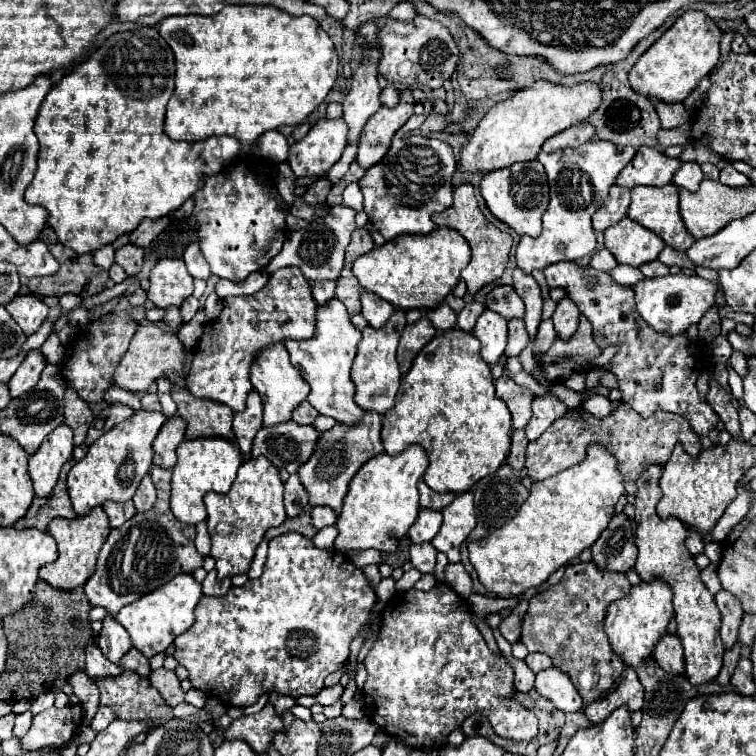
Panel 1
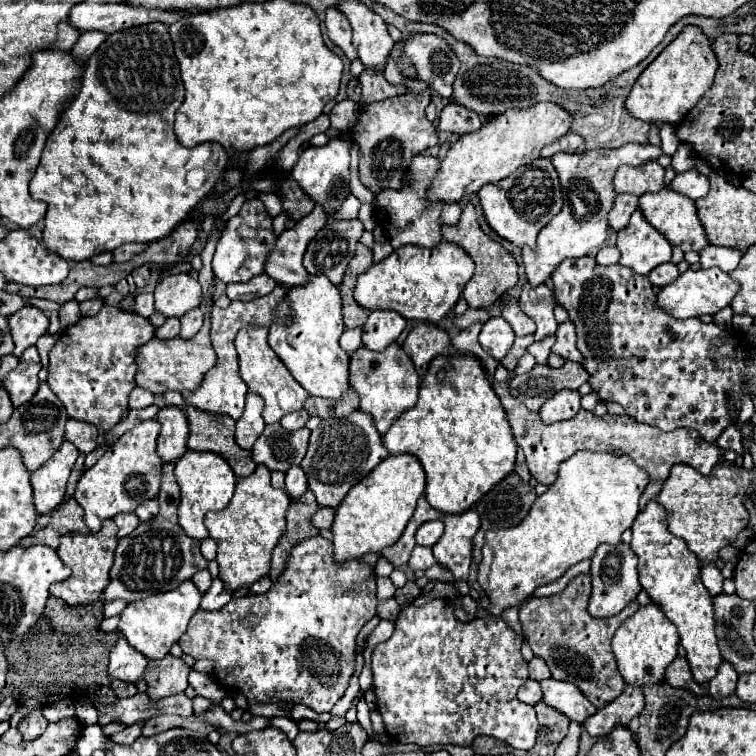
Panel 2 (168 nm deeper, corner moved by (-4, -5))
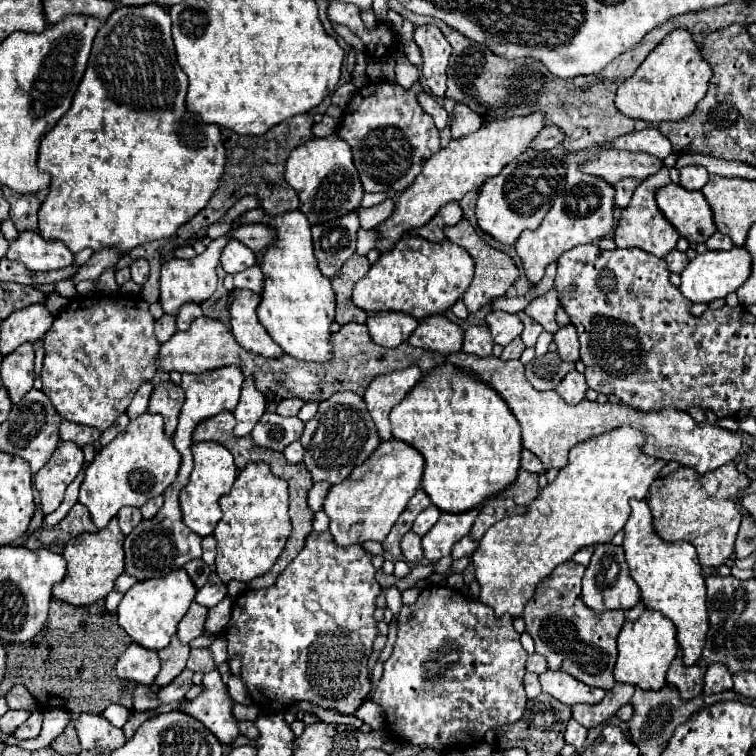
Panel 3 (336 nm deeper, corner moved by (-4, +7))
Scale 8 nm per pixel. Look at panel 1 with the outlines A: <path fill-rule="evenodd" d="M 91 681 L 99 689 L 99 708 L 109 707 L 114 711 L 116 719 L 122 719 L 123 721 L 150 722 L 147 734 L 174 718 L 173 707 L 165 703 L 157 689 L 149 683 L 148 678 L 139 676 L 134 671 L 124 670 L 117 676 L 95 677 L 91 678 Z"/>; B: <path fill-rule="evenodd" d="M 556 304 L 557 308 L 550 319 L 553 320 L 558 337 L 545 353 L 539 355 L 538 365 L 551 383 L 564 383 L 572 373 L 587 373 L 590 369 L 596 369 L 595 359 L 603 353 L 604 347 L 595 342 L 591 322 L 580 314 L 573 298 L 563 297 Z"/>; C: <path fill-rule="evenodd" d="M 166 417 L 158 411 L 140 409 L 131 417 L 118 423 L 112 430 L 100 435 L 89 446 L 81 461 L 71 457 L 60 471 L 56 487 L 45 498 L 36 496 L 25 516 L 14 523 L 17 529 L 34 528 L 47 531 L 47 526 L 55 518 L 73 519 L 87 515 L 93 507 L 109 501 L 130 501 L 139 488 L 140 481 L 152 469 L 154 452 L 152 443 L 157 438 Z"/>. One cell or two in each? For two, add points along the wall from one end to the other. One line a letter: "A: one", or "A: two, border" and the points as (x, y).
A: one
B: two, border (580, 314), (572, 335), (565, 339), (560, 336), (558, 337)
C: two, border (75, 462), (67, 473), (66, 487), (72, 509), (76, 515)

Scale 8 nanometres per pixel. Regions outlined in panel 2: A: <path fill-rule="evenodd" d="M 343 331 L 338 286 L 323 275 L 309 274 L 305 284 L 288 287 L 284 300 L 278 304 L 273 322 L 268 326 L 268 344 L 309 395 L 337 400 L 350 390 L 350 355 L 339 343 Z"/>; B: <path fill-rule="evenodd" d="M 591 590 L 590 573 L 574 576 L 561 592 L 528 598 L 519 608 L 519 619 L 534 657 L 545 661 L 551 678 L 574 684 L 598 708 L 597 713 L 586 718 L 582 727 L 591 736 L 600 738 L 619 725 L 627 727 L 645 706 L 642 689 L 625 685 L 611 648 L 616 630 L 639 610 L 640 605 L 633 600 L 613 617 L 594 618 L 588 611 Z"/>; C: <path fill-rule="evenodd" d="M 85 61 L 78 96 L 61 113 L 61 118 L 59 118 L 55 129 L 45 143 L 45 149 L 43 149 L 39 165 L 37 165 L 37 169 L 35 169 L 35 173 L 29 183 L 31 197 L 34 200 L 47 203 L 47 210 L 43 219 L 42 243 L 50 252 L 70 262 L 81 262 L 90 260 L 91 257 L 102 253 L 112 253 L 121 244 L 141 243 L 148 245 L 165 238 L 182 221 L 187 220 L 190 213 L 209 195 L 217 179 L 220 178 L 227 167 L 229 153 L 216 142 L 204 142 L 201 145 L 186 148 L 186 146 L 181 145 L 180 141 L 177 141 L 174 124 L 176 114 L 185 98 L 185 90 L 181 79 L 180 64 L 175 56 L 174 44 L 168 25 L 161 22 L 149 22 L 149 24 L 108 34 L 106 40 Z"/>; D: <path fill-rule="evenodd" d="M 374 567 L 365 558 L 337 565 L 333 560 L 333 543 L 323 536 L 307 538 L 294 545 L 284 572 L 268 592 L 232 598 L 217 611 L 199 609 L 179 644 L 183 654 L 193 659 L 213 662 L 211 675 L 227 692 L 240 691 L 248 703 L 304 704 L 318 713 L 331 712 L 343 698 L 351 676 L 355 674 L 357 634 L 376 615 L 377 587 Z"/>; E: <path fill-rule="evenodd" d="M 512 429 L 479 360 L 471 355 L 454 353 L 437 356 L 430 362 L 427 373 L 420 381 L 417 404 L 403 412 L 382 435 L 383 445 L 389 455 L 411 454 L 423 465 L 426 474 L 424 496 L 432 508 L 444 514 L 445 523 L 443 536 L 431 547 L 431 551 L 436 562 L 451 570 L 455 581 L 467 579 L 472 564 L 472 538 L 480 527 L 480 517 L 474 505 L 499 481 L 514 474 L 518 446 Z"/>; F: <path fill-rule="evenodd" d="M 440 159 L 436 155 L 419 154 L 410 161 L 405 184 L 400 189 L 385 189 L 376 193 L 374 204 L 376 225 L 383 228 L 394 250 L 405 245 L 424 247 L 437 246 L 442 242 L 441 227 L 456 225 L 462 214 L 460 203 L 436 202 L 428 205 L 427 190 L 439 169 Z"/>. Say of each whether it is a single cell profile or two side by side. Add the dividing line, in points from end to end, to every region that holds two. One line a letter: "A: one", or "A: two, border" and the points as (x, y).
A: one
B: two, border (625, 685), (618, 695), (598, 709)
C: one
D: one
E: two, border (472, 508), (460, 513), (444, 515)
F: one

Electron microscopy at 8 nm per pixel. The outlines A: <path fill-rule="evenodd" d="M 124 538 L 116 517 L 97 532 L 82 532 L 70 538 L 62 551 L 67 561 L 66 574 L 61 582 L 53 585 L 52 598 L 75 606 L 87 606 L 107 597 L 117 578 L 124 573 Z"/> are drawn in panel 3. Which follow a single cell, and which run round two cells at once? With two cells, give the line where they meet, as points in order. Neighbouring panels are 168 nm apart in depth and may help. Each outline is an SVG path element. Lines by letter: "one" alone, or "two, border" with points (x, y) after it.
A: one

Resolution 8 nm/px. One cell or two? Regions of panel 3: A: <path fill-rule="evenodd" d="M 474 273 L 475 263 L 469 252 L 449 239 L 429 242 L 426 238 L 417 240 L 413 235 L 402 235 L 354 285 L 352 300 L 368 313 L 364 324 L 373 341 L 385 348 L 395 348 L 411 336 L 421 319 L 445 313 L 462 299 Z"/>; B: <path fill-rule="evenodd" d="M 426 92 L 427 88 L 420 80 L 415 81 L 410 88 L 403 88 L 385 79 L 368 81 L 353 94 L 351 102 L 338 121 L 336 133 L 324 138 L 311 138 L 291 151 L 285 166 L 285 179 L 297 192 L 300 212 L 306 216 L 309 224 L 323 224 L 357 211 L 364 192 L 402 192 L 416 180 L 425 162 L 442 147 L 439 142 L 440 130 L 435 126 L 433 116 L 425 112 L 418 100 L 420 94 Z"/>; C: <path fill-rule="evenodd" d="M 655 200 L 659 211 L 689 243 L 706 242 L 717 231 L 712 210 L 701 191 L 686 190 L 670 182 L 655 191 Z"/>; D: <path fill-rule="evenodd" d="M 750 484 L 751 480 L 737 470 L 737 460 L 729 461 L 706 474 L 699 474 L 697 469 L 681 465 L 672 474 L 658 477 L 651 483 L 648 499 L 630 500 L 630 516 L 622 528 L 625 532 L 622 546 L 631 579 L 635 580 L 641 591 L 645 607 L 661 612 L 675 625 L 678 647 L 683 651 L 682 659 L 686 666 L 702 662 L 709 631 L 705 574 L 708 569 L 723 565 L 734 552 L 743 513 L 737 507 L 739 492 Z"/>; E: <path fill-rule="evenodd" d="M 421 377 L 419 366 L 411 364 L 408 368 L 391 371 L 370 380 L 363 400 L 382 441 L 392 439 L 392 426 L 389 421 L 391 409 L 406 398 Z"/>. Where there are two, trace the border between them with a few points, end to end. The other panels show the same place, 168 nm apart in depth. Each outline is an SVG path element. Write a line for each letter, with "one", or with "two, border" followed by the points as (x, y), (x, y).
A: two, border (368, 313), (377, 310), (405, 311), (418, 321)
B: two, border (335, 133), (350, 147), (353, 165), (364, 191)
C: one
D: two, border (648, 499), (654, 529), (668, 541), (684, 540), (689, 543), (705, 571)
E: one

